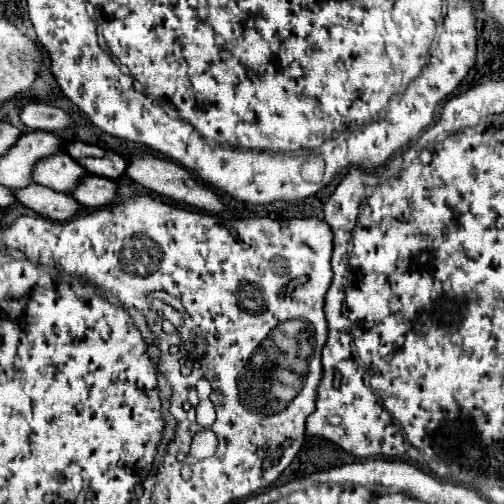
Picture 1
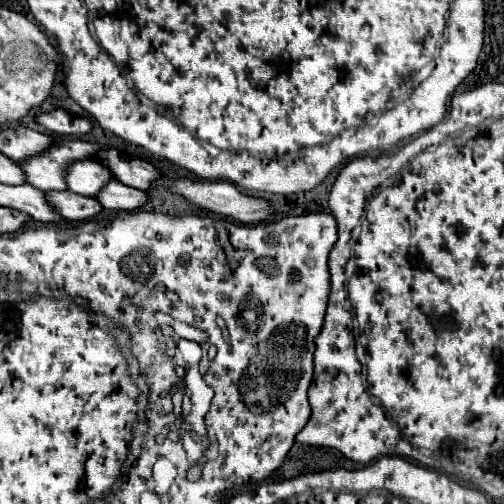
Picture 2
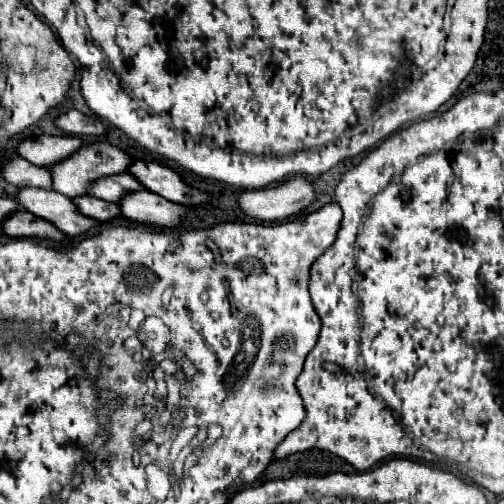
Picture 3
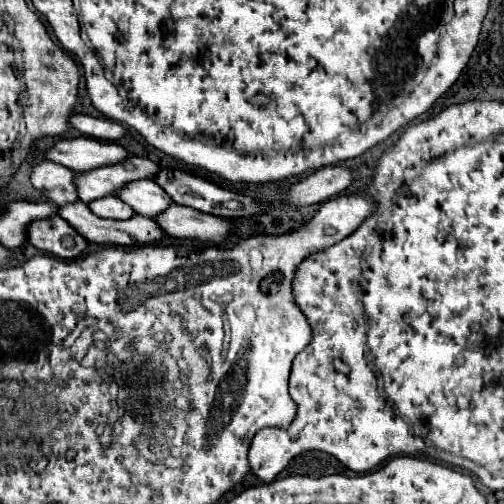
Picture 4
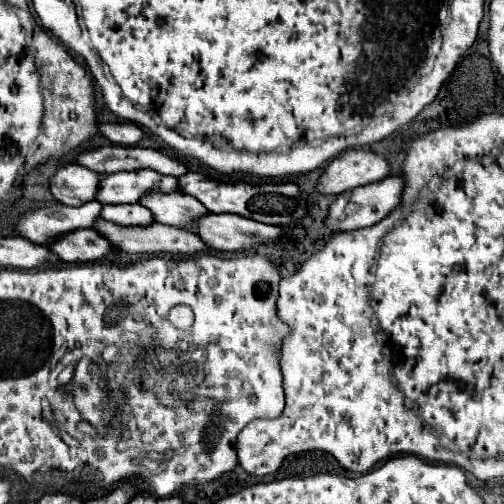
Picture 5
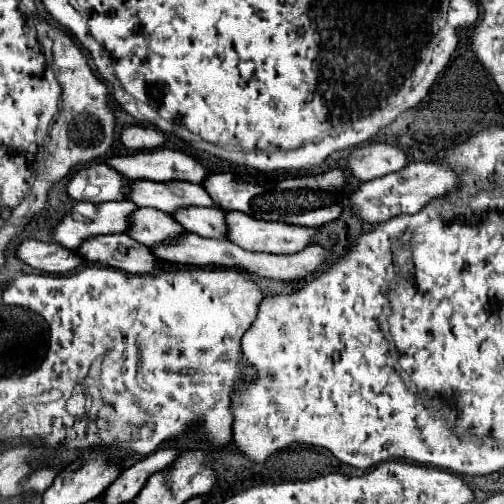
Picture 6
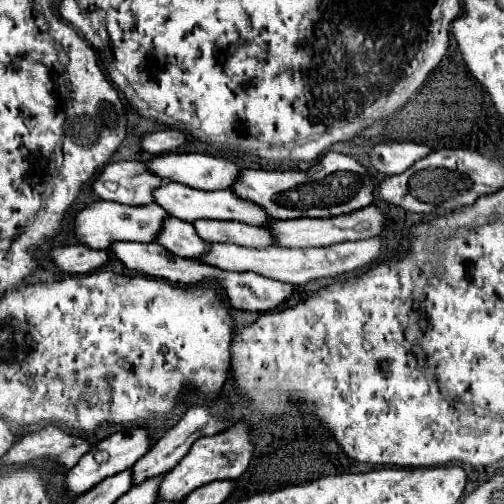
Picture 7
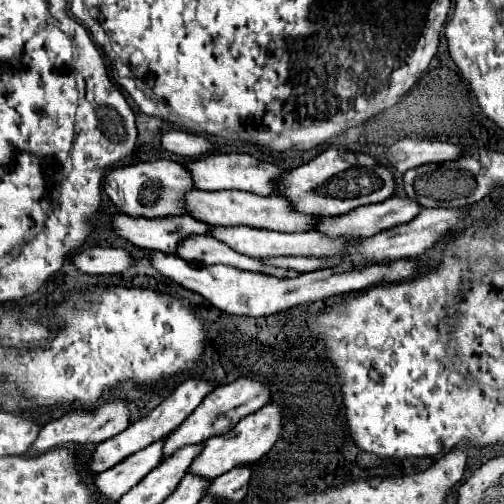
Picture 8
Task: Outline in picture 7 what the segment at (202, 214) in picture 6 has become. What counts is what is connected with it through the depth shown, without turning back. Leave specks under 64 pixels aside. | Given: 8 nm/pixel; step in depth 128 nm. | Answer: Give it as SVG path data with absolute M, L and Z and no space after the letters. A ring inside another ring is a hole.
M198 220L194 224L198 236L208 242L230 242L246 248L274 248L278 246L276 236L262 226L250 226L244 222L220 222L220 220Z

